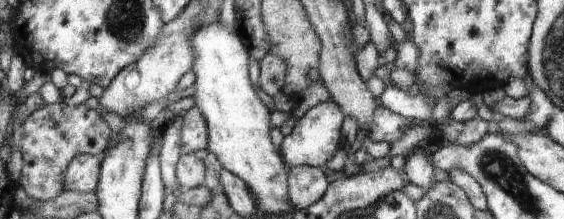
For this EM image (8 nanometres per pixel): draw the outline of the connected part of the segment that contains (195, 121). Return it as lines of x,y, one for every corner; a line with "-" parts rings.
197,106
182,113
181,147
184,153
194,154
199,149
208,149
206,120

